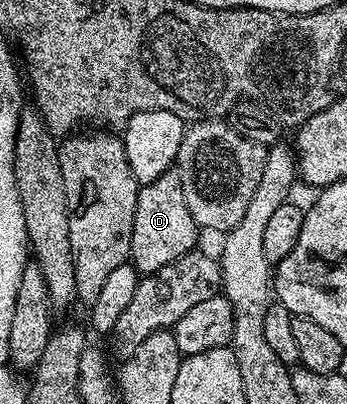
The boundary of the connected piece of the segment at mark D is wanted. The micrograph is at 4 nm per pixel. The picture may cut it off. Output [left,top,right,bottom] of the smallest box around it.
[129,168,199,274]

